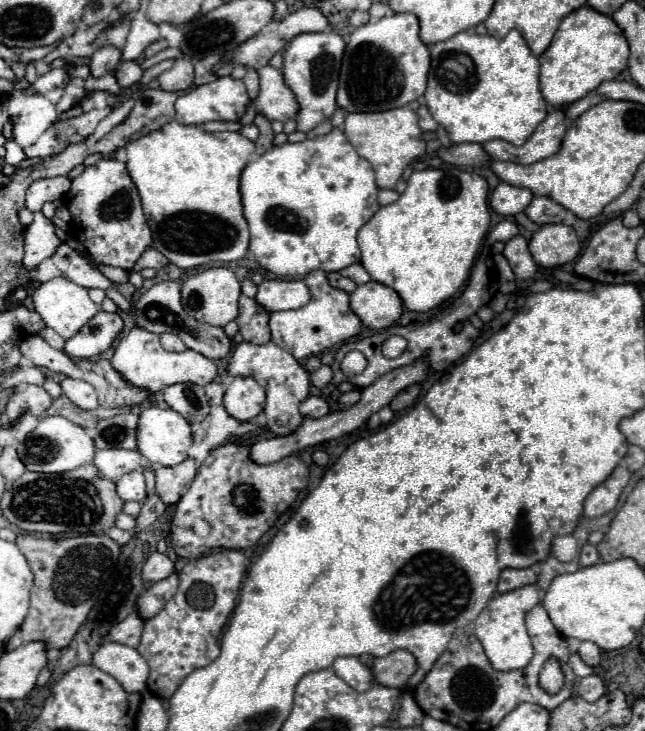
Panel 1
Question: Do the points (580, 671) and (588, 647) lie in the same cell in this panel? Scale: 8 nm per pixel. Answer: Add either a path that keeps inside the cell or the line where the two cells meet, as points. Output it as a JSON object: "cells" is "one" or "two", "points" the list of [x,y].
{"cells":"two","points":[[575,651],[578,653],[578,656],[580,656],[584,664],[596,668]]}

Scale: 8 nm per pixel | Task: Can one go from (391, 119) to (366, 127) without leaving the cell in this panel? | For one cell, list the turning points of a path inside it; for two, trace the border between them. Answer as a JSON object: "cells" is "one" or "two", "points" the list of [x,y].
{"cells":"one","points":[[388,127]]}

